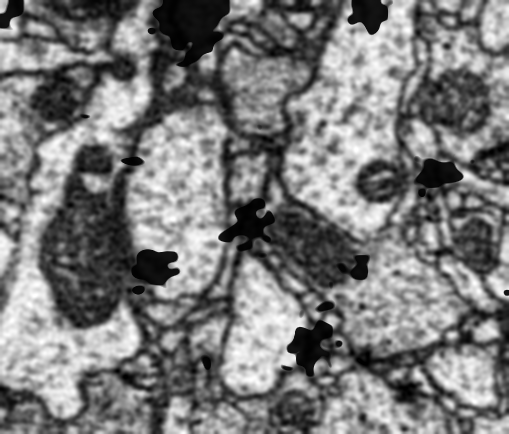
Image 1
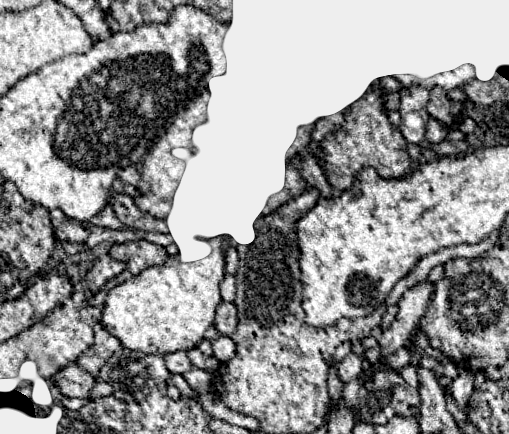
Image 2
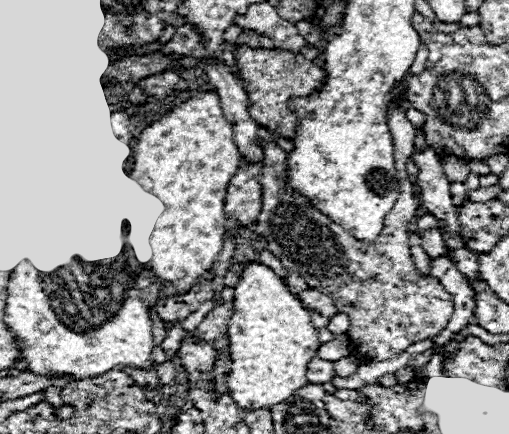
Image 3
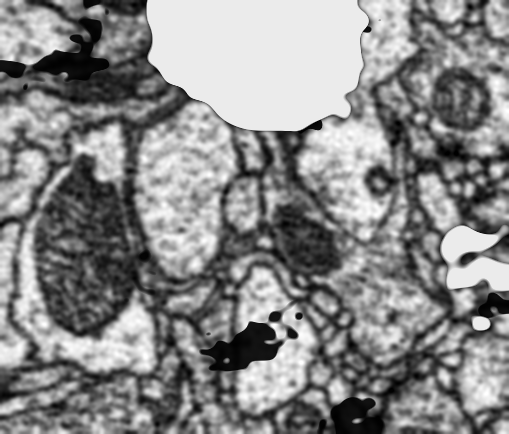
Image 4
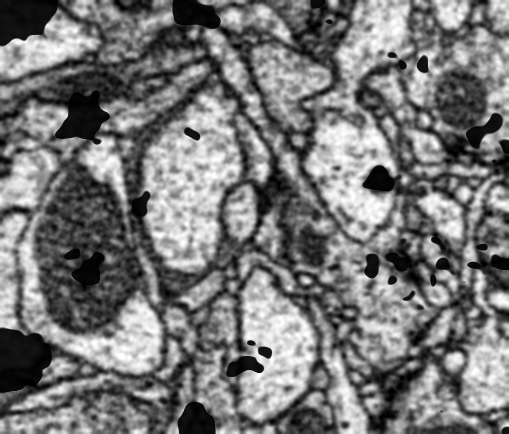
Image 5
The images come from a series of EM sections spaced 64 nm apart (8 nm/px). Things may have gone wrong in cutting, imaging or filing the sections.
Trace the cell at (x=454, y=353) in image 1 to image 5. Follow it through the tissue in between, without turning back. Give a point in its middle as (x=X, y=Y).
(x=495, y=369)

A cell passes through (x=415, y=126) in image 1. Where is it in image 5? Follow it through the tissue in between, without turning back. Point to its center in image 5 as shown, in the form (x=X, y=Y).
(x=444, y=216)

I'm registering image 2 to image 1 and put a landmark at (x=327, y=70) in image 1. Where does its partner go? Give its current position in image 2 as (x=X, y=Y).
(x=414, y=179)

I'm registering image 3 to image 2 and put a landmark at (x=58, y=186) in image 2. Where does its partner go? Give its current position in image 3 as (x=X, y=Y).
(x=106, y=349)

